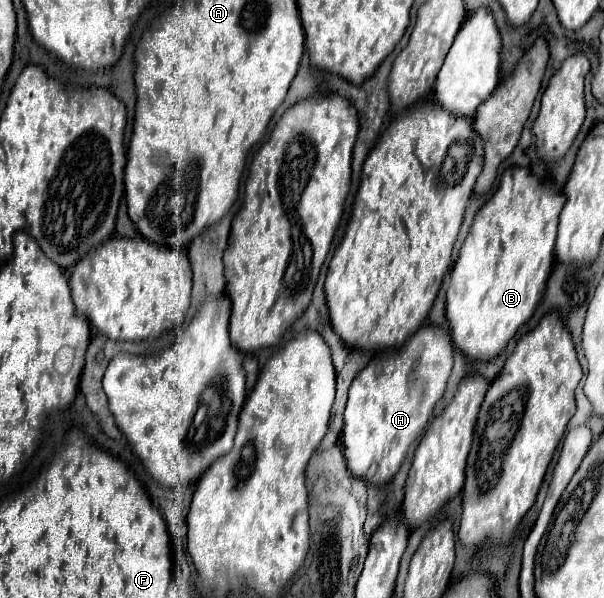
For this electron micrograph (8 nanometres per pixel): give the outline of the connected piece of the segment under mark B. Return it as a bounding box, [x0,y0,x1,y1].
[447,167,565,361]

